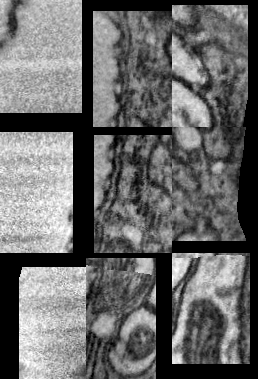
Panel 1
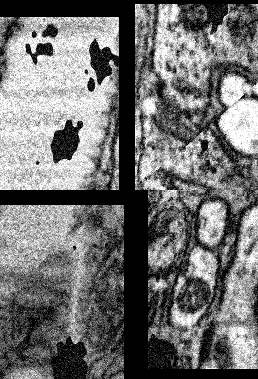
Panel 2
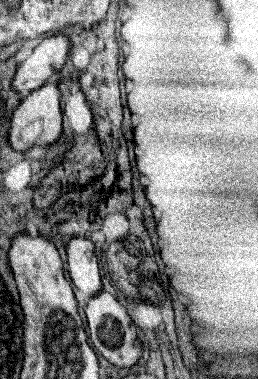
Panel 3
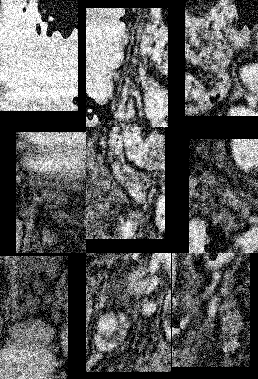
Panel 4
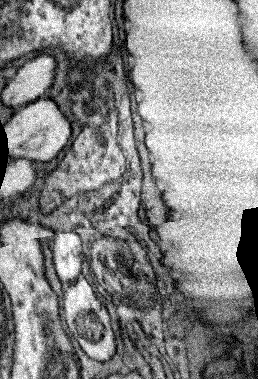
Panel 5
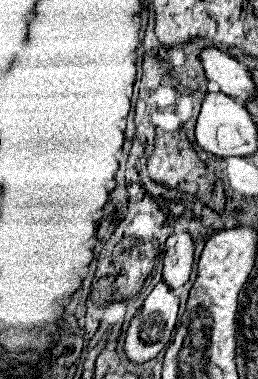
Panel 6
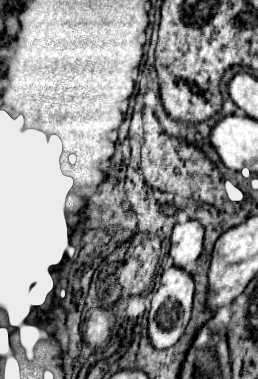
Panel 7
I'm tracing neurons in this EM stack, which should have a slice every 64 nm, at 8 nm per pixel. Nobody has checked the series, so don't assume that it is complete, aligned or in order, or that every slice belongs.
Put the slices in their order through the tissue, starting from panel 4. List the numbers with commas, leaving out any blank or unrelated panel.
4, 7, 2, 5, 6, 3, 1

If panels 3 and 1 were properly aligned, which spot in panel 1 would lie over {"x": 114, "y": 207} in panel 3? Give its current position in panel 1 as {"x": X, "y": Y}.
{"x": 135, "y": 214}

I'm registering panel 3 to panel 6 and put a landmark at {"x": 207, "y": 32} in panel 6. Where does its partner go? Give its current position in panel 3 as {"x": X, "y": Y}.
{"x": 50, "y": 32}

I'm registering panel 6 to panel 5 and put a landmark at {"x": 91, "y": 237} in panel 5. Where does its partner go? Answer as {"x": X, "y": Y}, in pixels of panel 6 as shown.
{"x": 156, "y": 235}

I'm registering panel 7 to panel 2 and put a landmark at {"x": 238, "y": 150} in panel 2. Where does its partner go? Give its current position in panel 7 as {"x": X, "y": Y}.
{"x": 223, "y": 162}

